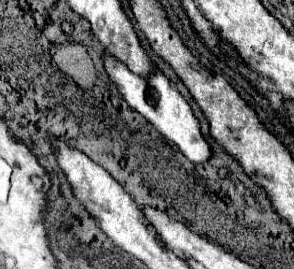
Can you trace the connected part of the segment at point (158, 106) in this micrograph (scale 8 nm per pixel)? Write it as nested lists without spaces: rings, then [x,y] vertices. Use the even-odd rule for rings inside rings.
[[[109,53],[103,55],[103,67],[105,67],[105,73],[107,73],[109,81],[123,95],[123,99],[127,101],[127,105],[131,109],[139,111],[163,137],[167,137],[171,143],[175,143],[189,161],[193,161],[193,163],[205,163],[211,157],[209,143],[201,135],[197,117],[193,115],[189,103],[181,97],[181,93],[177,89],[171,87],[171,83],[167,81],[167,77],[163,73],[155,71],[155,73],[149,73],[147,77],[135,75],[135,73],[131,73],[127,69],[127,65],[123,65],[121,61],[117,61],[117,57],[113,57]]]

